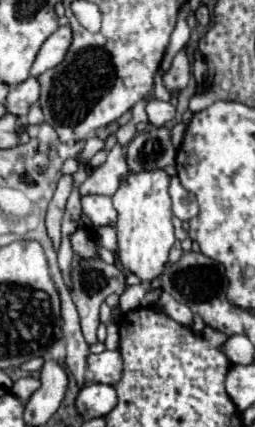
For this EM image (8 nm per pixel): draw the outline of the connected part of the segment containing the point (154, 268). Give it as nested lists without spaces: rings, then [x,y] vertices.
[[[165,170],[131,174],[125,184],[119,186],[113,196],[113,206],[119,212],[117,218],[117,262],[123,270],[137,274],[141,280],[153,280],[161,276],[169,262],[169,250],[175,242],[173,234],[173,212],[169,198],[169,176]]]

